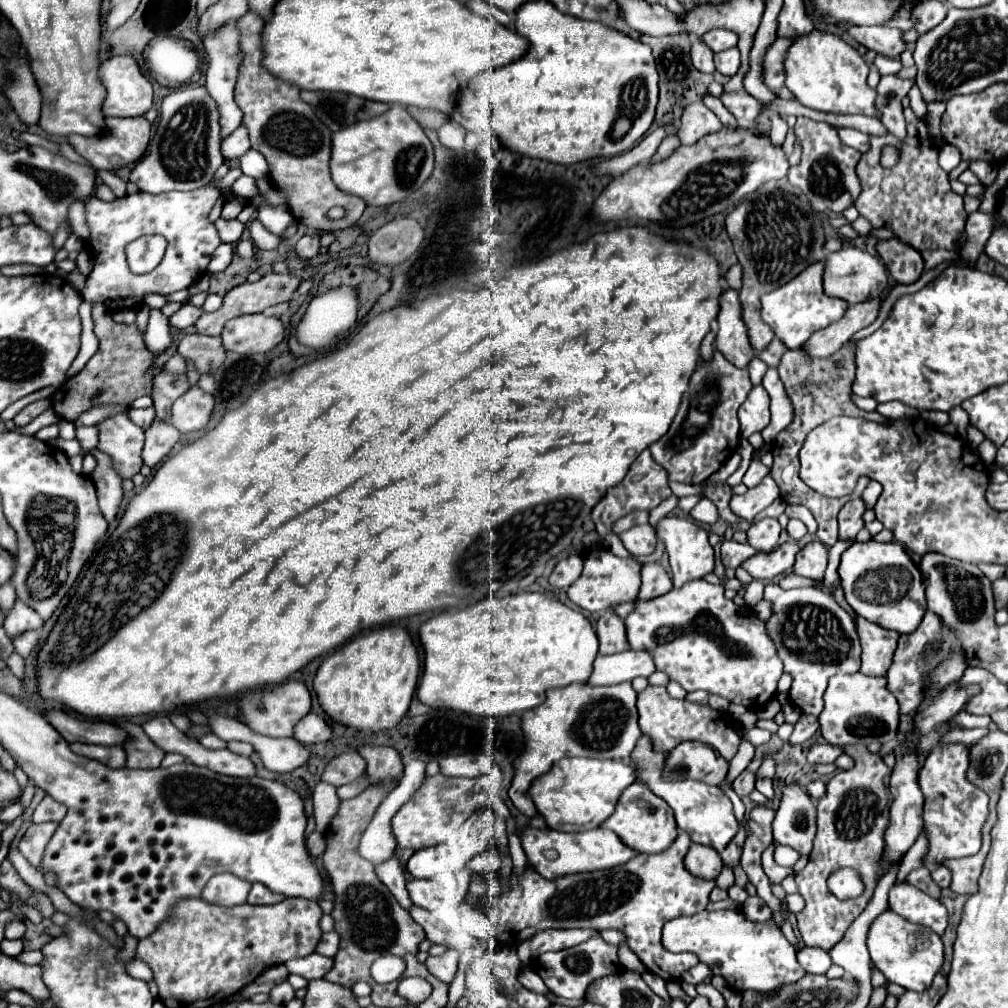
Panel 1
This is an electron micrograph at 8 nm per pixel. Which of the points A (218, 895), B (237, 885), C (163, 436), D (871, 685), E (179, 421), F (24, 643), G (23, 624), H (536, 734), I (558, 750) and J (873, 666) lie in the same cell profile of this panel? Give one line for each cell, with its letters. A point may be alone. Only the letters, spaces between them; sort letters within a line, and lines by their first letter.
A B
C
D
E
F
G
H I
J

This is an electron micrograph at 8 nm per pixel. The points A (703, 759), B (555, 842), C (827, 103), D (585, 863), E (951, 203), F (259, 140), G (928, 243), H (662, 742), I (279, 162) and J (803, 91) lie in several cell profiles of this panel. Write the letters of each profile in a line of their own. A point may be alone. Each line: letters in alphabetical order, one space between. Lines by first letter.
A
B D
C J
E G
F I
H

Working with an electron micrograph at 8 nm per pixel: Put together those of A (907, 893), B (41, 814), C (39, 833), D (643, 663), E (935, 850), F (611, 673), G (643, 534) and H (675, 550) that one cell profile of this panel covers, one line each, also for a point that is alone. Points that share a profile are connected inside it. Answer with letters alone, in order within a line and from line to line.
A
B
C
D F
E
G
H

